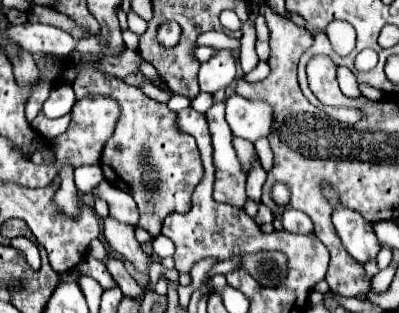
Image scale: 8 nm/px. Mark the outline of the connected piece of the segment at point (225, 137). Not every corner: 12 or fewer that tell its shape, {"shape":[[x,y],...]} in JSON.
{"shape":[[224,102],[206,114],[216,184],[214,200],[244,208],[246,172],[238,168]]}

